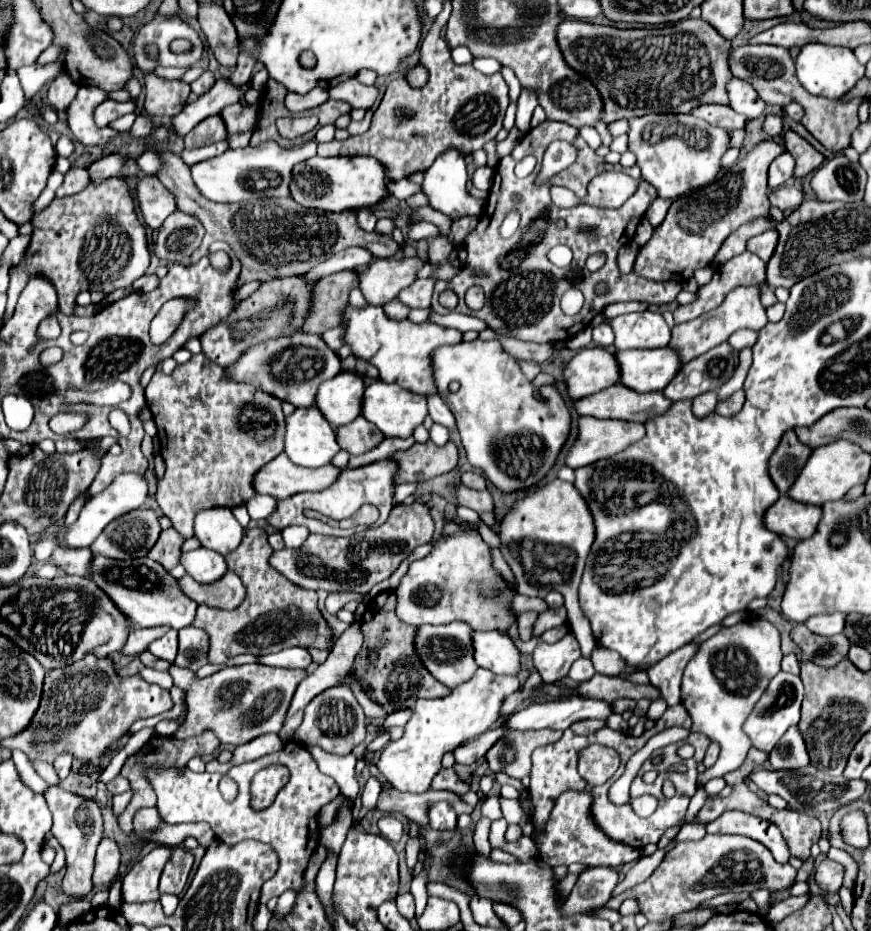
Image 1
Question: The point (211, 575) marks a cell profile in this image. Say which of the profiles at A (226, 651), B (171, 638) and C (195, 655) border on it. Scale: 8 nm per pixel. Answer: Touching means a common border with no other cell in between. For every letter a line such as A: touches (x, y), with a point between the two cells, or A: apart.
A: touches (226, 562)
B: apart
C: apart

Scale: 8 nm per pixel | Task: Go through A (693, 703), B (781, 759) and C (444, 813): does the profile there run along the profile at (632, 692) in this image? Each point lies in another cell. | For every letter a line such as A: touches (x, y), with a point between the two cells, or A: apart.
A: apart
B: apart
C: apart

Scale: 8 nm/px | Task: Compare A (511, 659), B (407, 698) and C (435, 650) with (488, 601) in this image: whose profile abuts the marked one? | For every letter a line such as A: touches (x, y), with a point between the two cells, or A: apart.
A: touches (485, 631)
B: touches (397, 614)
C: touches (448, 623)

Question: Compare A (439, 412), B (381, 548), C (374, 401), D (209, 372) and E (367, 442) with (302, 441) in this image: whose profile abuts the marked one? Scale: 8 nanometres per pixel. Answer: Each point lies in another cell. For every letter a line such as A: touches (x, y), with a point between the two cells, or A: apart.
A: apart
B: apart
C: apart
D: touches (284, 434)
E: touches (336, 438)

